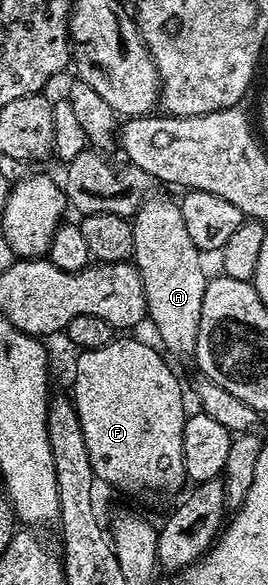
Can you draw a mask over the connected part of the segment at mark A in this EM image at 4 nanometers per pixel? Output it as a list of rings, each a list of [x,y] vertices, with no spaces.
[[[153,194],[144,201],[132,220],[134,250],[132,260],[140,271],[148,307],[147,319],[152,320],[165,353],[191,357],[198,342],[198,322],[202,322],[202,298],[210,279],[204,273],[204,260],[200,248],[194,246],[179,203],[168,196]]]

